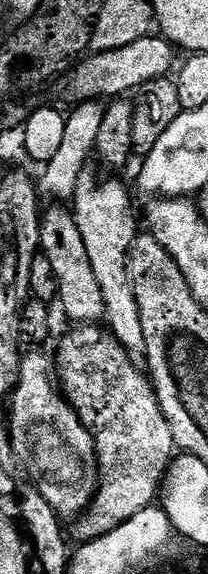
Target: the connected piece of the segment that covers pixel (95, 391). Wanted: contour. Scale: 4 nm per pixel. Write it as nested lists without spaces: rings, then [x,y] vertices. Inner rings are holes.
[[[80,324],[60,342],[60,351],[54,354],[54,370],[58,375],[58,385],[82,424],[91,432],[96,441],[96,461],[98,463],[98,485],[92,505],[83,516],[75,519],[72,534],[77,543],[86,543],[93,538],[118,528],[138,512],[157,501],[162,490],[164,475],[172,462],[176,442],[172,439],[170,424],[152,389],[149,375],[135,366],[126,348],[100,324]]]

